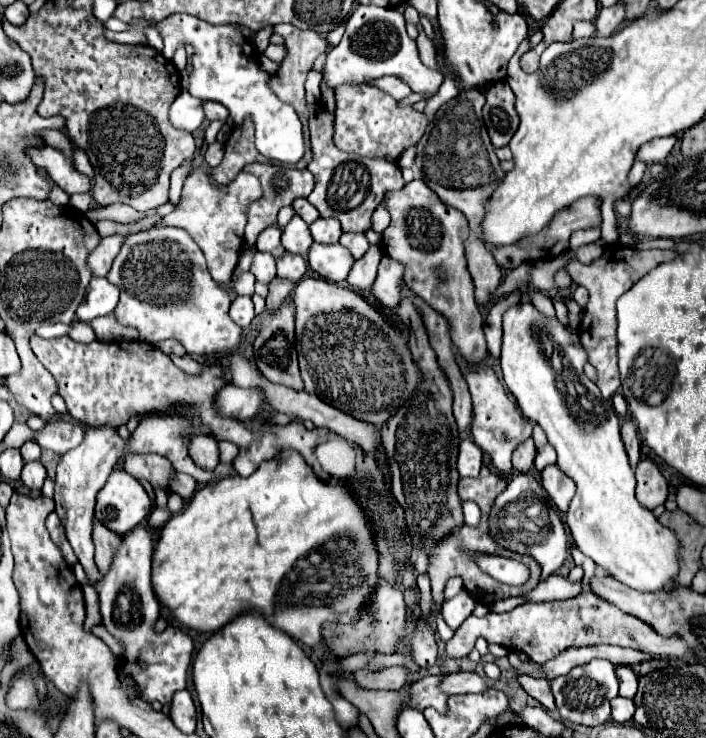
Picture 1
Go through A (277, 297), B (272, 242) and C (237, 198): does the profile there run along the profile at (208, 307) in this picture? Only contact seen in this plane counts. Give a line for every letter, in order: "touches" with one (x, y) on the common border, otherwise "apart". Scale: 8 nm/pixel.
A: apart
B: apart
C: touches (198, 247)

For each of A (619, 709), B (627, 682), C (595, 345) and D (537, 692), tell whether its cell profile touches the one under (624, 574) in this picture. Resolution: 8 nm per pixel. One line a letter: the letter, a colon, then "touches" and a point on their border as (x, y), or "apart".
A: apart
B: apart
C: touches (600, 392)
D: apart

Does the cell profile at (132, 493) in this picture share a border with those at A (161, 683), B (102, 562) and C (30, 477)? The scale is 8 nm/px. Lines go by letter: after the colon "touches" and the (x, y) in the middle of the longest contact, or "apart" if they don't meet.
A: touches (134, 528)
B: touches (108, 527)
C: apart

